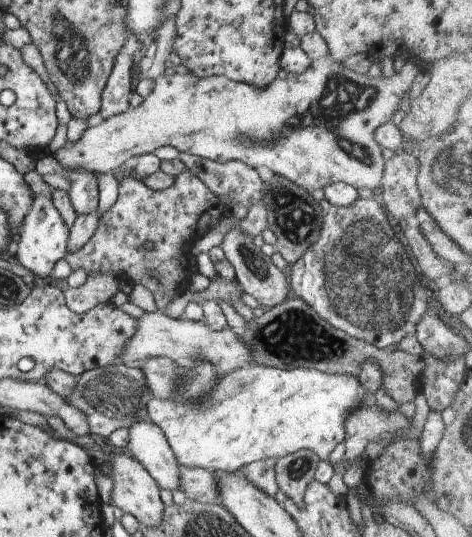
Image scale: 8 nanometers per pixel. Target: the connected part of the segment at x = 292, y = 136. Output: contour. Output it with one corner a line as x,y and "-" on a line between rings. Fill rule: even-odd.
165,18
154,30
152,37
155,39
156,51
154,53
152,64
148,69
146,78
154,79
154,87
152,91
142,99
142,102
136,107
128,107
124,112
120,114
111,116
110,118
104,119
100,124
88,127
81,135
80,138
73,143
68,143
57,149
55,152
51,153
51,157
65,170
65,171
75,171
75,170
85,170
91,175
101,175
104,173
113,173
118,168
122,169
129,163
133,161
134,158
146,153
152,153
156,150
158,146
173,146
180,153
188,153
189,155
196,155
200,158
205,158
214,162
228,162
228,161
240,161
250,168
258,168
258,166
266,166
270,168
275,175
280,175
294,184
298,184
300,188
304,190
318,190
322,192
322,188
326,188
329,184
334,184
337,182
343,182
349,184
356,188
368,188
373,193
378,193
381,188
381,176
383,173
383,161
382,155
380,153
381,146
374,140
374,131
378,125
390,121
392,114
399,110
398,102
402,98
403,94
408,93
408,88
412,84
412,80
416,78
416,73
418,71
418,66
415,62
408,60
404,65
392,75
388,77
369,77
368,75
361,75
353,70
347,69
344,65
339,62
334,61
328,52
317,58
316,60
311,60
310,64
306,67
304,72
300,74
287,73
284,79
275,78
268,85
257,89
256,87
250,86
246,83
241,83
238,81
230,80
229,78
223,77
222,75
214,75
204,78
198,78
192,73
179,74
174,73
170,75
164,74
164,62
168,59
170,52
172,50
172,42
169,40
176,34
175,19

